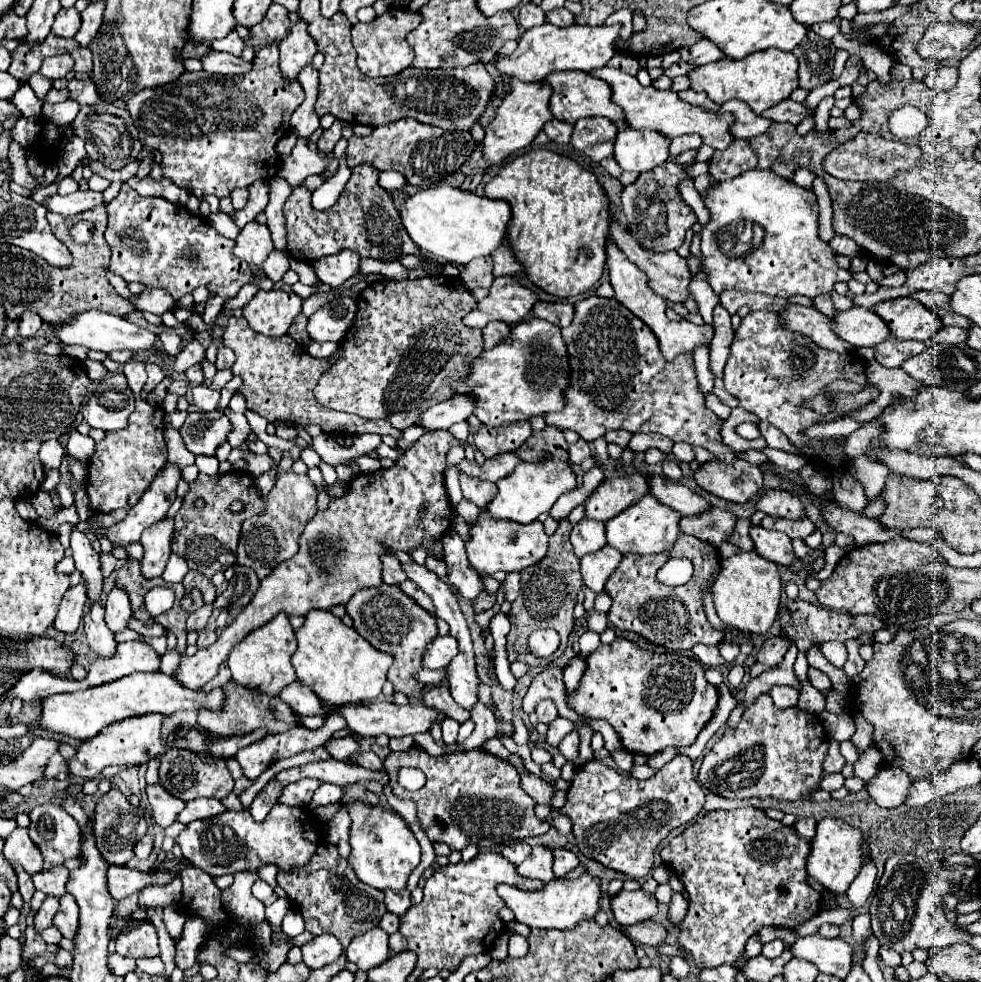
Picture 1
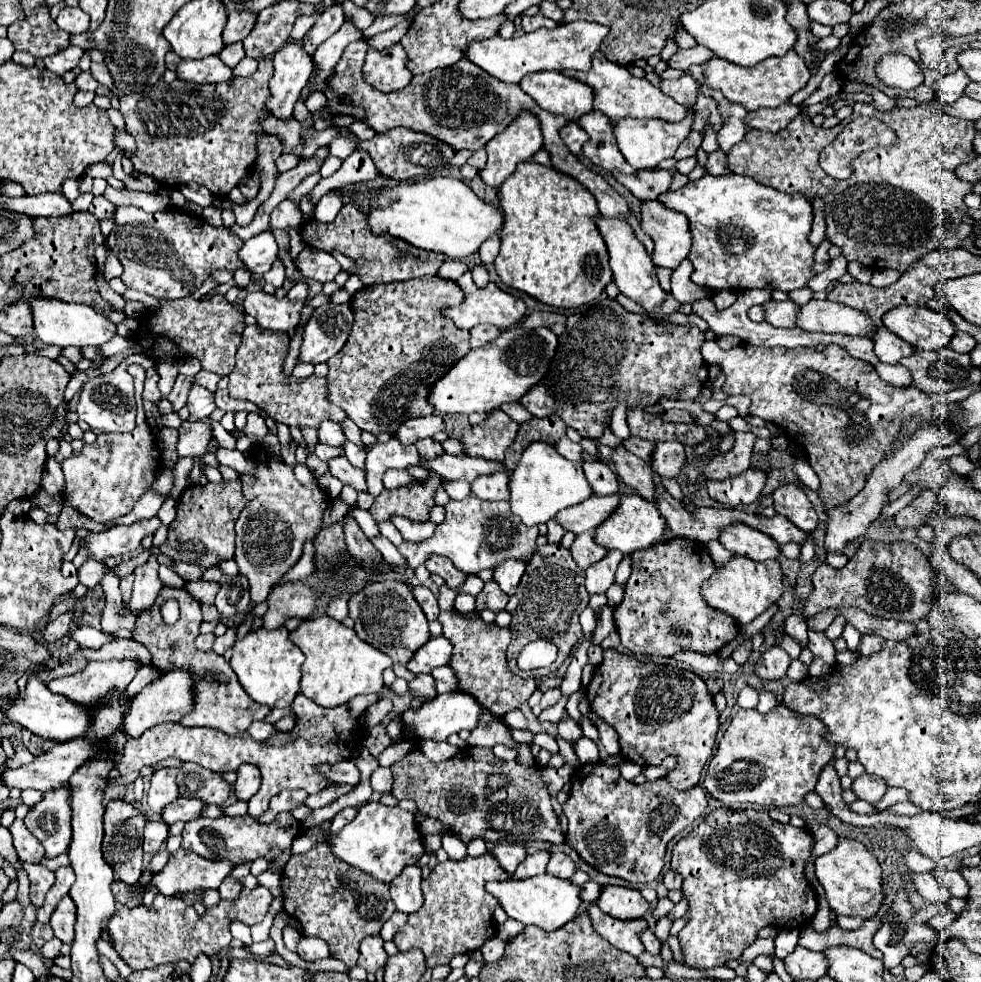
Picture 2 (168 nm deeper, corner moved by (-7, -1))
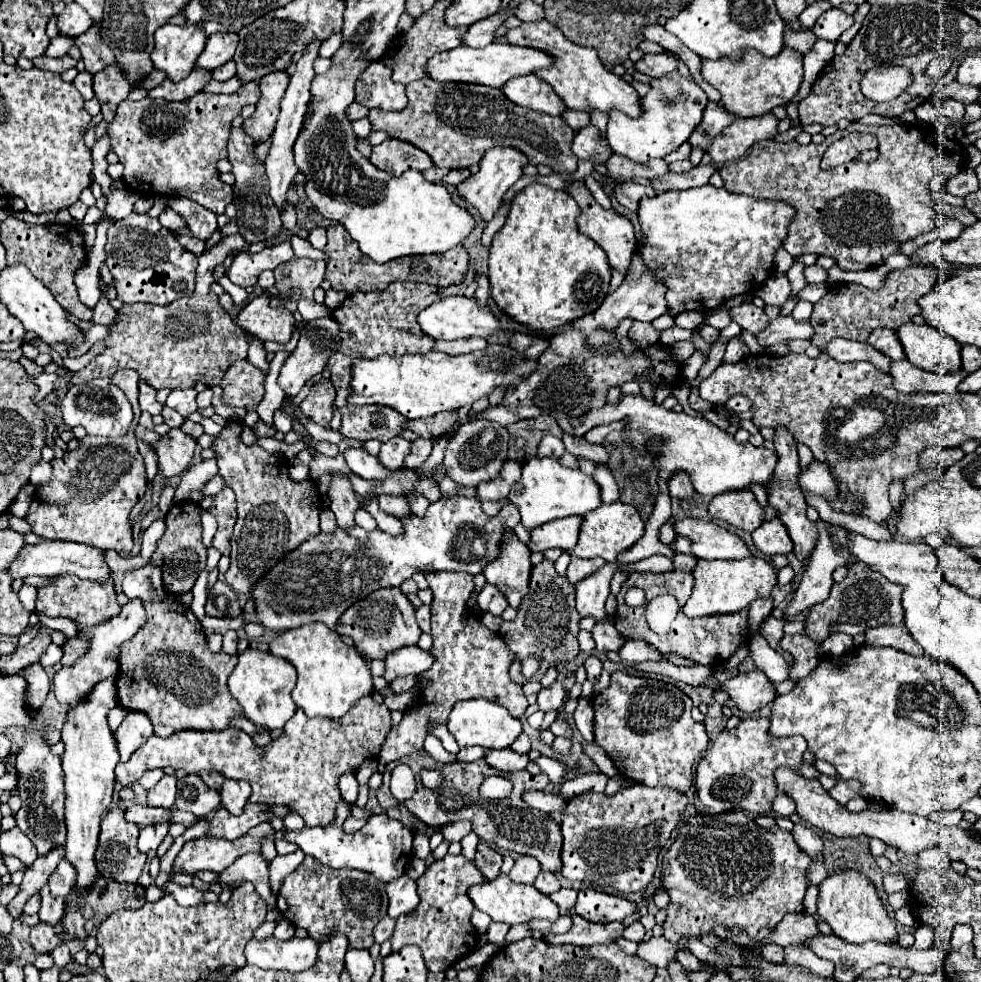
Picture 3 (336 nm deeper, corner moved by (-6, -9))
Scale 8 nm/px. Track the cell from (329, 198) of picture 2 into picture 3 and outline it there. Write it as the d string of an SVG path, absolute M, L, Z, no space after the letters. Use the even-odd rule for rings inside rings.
M316 227L316 229L310 233L308 241L310 241L310 245L312 245L314 249L324 249L324 245L326 245L326 229L324 229L324 227Z

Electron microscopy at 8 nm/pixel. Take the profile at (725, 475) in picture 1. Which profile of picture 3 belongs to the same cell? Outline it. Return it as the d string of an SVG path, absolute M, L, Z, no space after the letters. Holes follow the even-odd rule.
M732 491L716 495L710 505L708 513L714 519L722 519L732 527L744 529L748 533L756 531L764 521L764 509L760 513L760 505L752 491Z

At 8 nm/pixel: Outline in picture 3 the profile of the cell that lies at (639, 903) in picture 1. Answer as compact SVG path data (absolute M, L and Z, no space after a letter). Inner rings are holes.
M580 889L578 901L574 907L574 913L584 917L592 923L610 923L610 921L622 921L624 917L632 915L636 911L636 905L624 897L608 895L594 889Z

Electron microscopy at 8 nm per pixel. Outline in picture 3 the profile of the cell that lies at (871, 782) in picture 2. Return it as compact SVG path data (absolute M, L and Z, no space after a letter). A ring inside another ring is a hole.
M836 781L836 785L828 791L828 795L838 801L840 805L846 805L850 799L858 797L858 791L860 791L860 783L858 781Z

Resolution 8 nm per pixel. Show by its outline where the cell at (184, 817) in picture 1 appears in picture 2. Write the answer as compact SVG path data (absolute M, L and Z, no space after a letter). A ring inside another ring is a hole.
M179 797L173 805L169 805L165 811L163 811L163 819L167 825L173 825L175 821L193 821L193 819L199 819L201 813L205 809L205 803L201 801L193 801L189 797Z

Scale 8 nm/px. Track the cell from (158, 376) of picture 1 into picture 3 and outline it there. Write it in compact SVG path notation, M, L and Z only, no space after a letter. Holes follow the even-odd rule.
M140 381L140 397L138 399L140 399L140 409L142 411L148 411L150 415L160 415L162 413L164 405L156 401L156 391L144 381Z

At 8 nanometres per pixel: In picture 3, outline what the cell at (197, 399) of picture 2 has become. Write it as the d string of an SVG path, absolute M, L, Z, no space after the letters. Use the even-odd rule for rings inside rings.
M182 389L182 391L172 391L166 399L166 407L176 409L182 417L188 417L190 413L194 413L198 409L196 405L196 389Z

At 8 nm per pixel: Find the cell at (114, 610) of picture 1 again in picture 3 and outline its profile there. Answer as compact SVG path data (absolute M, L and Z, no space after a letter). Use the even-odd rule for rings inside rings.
M152 563L128 571L122 582L122 590L129 599L140 598L144 602L163 601L168 597L162 583L161 569Z

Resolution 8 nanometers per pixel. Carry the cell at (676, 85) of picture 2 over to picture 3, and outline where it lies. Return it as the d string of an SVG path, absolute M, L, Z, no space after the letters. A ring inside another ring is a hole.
M678 71L656 77L650 81L650 91L640 99L640 117L628 117L614 109L612 113L608 113L608 143L616 153L626 155L636 163L646 163L654 157L666 157L668 153L676 151L684 141L688 141L690 133L702 121L706 103L706 93L694 81L682 77Z

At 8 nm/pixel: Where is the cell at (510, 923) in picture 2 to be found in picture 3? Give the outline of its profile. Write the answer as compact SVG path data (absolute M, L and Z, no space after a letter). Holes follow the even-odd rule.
M490 923L486 935L488 935L490 943L494 943L494 945L504 945L504 937L506 937L508 929L510 929L510 925L506 925L506 923Z

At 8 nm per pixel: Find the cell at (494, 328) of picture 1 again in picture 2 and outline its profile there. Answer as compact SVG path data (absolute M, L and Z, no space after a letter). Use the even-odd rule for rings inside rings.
M477 325L471 329L471 347L481 347L487 345L489 341L497 339L501 335L501 329L495 325Z

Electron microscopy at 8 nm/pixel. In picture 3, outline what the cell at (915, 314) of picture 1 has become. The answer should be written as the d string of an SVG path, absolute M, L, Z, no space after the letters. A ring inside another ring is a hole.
M904 323L896 333L904 347L906 359L912 365L936 375L954 373L962 367L960 343L952 341L946 333L932 329L932 325Z

